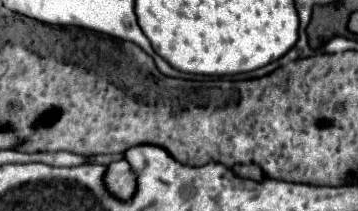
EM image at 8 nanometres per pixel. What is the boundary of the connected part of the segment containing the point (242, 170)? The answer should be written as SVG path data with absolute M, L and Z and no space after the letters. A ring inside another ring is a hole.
M235 165L233 171L239 177L249 177L249 179L263 179L263 171L259 165Z

